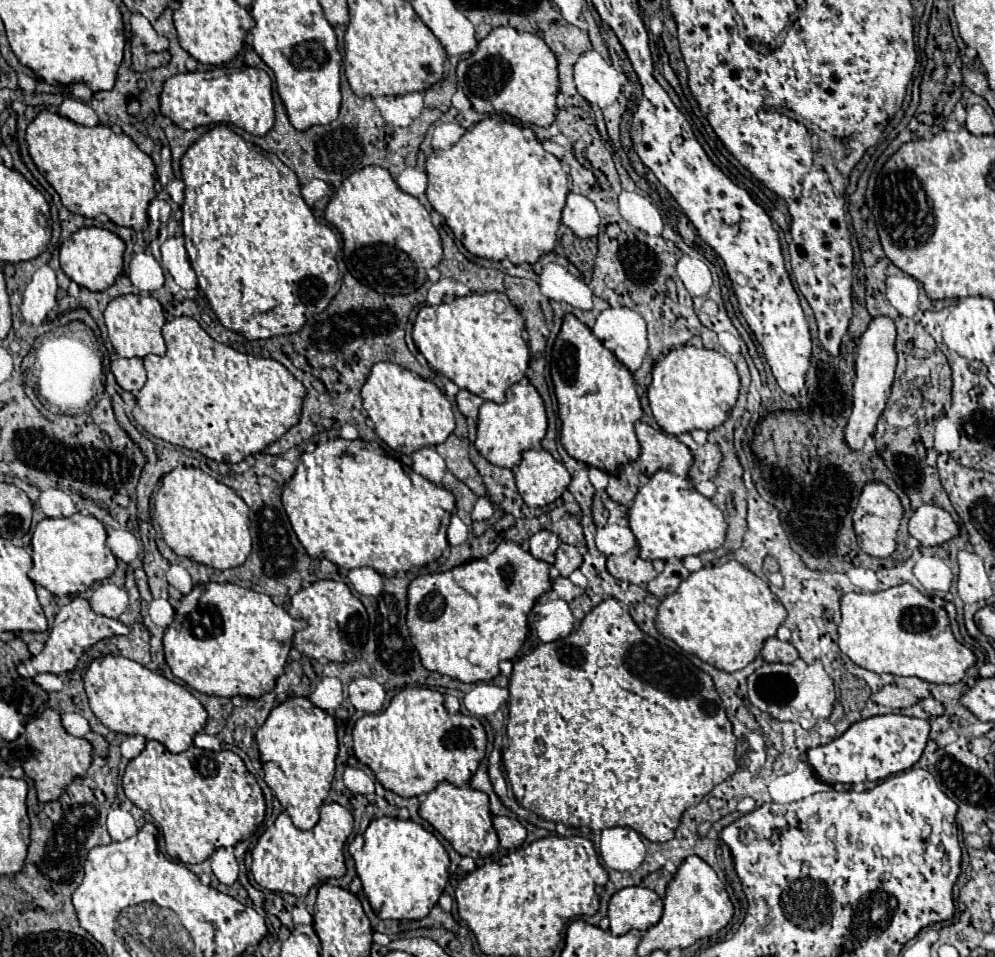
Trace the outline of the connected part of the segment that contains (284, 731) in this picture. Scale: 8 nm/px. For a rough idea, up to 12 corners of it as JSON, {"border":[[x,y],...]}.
{"border":[[306,697],[256,731],[264,781],[298,829],[334,779],[334,717]]}

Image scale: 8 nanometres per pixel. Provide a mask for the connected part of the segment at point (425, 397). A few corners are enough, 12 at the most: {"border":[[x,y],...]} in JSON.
{"border":[[372,365],[360,395],[400,455],[438,445],[454,413],[432,381]]}

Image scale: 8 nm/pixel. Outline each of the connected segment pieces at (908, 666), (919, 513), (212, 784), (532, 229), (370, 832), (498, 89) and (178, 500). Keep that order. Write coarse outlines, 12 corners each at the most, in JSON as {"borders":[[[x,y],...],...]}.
{"borders":[[[910,583],[844,593],[840,649],[868,671],[958,683],[976,663]],[[938,505],[910,517],[910,535],[926,547],[958,535],[958,525]],[[148,741],[122,777],[166,851],[202,863],[266,803],[232,751]],[[498,115],[426,159],[426,197],[476,257],[556,247],[568,175]],[[382,817],[350,843],[380,919],[424,919],[448,851],[414,821]],[[496,27],[456,67],[478,113],[550,127],[556,57]],[[196,467],[160,481],[166,545],[214,569],[250,553],[248,505]]]}

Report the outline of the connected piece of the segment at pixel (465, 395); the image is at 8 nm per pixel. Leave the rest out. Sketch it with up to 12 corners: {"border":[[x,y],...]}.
{"border":[[458,391],[456,403],[464,417],[476,419],[484,403],[470,391]]}

